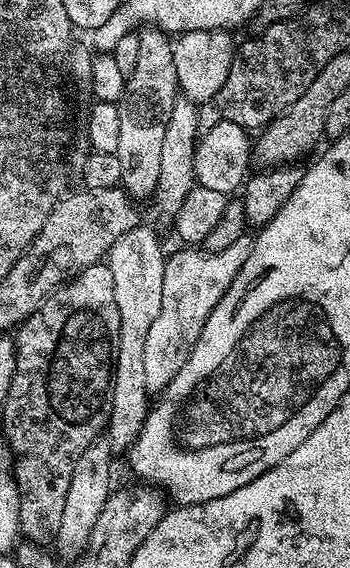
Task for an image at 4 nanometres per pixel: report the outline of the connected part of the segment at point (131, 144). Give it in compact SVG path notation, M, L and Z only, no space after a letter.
M160 29L141 30L139 37L138 65L134 65L132 72L126 76L124 95L118 104L122 121L120 122L118 149L115 153L118 161L122 161L122 186L136 201L151 200L156 194L158 173L162 169L162 137L166 134L166 121L170 121L170 113L174 109L180 89L172 52L173 40Z

